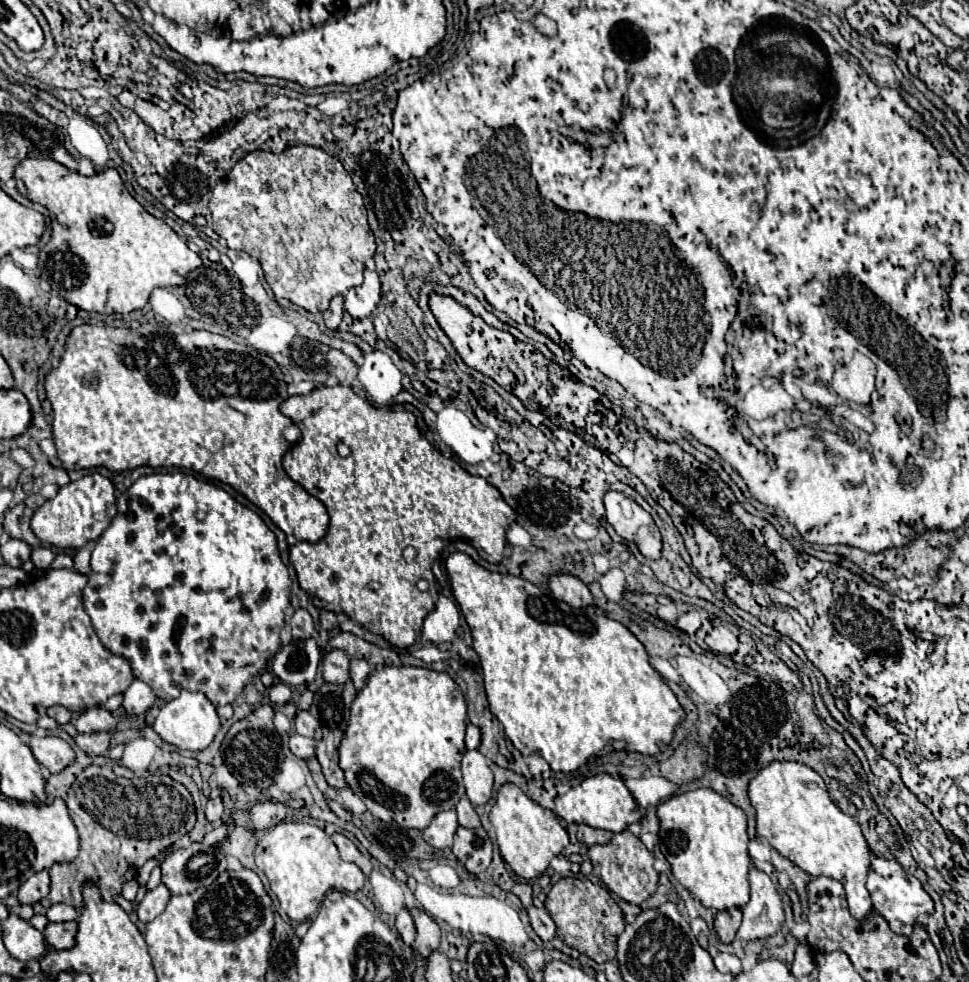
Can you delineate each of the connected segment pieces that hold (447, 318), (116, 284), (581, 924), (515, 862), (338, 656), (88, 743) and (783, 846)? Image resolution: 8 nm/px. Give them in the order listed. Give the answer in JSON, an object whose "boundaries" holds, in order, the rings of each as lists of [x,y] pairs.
{"boundaries":[[[[432,292],[430,308],[444,334],[452,340],[464,364],[482,372],[484,376],[490,376],[496,384],[508,390],[508,332],[488,326],[482,318],[476,318],[472,312],[468,312],[468,308],[464,308],[462,304],[458,304],[454,298],[448,296],[438,296]]],[[[26,158],[26,160],[22,160],[22,162],[18,164],[14,178],[16,178],[18,192],[20,192],[22,196],[26,196],[28,200],[46,206],[46,208],[50,210],[52,224],[60,228],[60,230],[54,230],[50,242],[40,250],[40,278],[42,278],[44,282],[48,282],[50,288],[52,288],[54,292],[58,292],[64,300],[68,300],[70,304],[76,304],[76,306],[82,308],[82,310],[90,310],[90,312],[94,310],[94,312],[98,312],[98,314],[126,314],[126,312],[132,312],[132,310],[140,310],[140,308],[146,306],[146,302],[148,302],[148,298],[150,298],[150,292],[152,292],[154,288],[158,288],[158,286],[182,286],[182,284],[186,282],[186,276],[188,276],[192,270],[196,270],[198,266],[202,266],[200,256],[198,256],[196,252],[192,252],[192,250],[188,248],[188,244],[186,244],[164,220],[154,218],[152,214],[148,214],[148,212],[134,200],[134,196],[126,190],[126,186],[124,186],[120,174],[118,174],[114,168],[106,168],[104,172],[94,174],[94,176],[82,176],[82,174],[78,174],[78,172],[68,170],[66,166],[62,166],[60,162],[56,162],[56,160],[52,160],[52,158]]],[[[560,878],[550,888],[544,904],[550,918],[556,922],[558,938],[566,946],[590,956],[598,964],[612,962],[616,958],[616,938],[624,930],[626,922],[622,910],[612,900],[606,888],[596,886],[592,882],[588,884],[582,878]]],[[[510,782],[498,788],[496,802],[490,810],[490,822],[496,830],[496,842],[504,862],[526,880],[534,880],[538,874],[542,874],[548,868],[550,860],[568,846],[568,832],[556,814],[538,806],[528,794]]],[[[330,650],[322,664],[322,674],[328,684],[344,684],[350,678],[350,658],[342,650]]],[[[90,732],[90,734],[78,734],[74,738],[74,742],[90,756],[98,756],[98,754],[106,754],[106,750],[110,748],[110,732]]],[[[772,762],[756,774],[748,794],[756,808],[758,834],[804,872],[840,880],[846,888],[850,914],[856,920],[866,920],[872,912],[870,892],[866,890],[872,852],[860,824],[830,800],[822,776],[798,762]]]]}

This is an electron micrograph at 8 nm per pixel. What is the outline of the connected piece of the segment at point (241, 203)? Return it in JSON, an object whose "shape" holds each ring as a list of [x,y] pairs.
{"shape":[[[292,146],[280,154],[262,150],[246,154],[216,184],[210,198],[210,212],[214,220],[212,228],[226,240],[228,248],[258,258],[274,296],[290,300],[312,314],[324,312],[334,296],[344,296],[350,288],[360,286],[366,262],[376,252],[364,198],[356,190],[350,172],[344,170],[338,158],[314,146]]]}

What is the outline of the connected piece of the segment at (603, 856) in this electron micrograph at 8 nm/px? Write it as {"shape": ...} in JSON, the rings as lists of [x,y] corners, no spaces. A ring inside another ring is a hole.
{"shape":[[[624,830],[620,834],[612,834],[612,840],[604,846],[600,846],[600,844],[590,846],[588,858],[594,866],[594,874],[600,876],[600,880],[608,886],[608,890],[630,904],[642,904],[658,888],[658,872],[652,866],[654,856],[646,850],[642,840],[628,830]]]}

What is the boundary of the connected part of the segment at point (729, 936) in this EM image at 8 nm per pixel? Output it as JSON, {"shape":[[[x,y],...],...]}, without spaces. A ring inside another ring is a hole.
{"shape":[[[730,908],[730,910],[722,910],[716,914],[714,920],[714,930],[718,934],[718,938],[722,940],[722,944],[730,944],[740,928],[742,922],[742,910],[740,908]]]}

